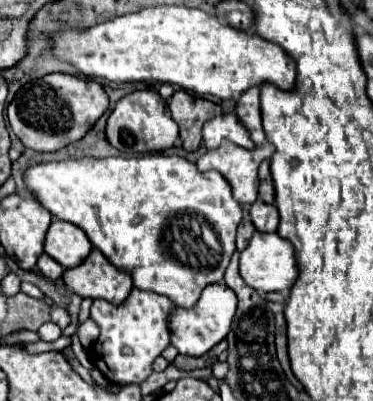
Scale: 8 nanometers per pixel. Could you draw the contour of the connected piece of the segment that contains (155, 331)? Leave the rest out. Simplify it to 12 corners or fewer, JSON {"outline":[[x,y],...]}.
{"outline":[[133,287],[95,299],[89,359],[111,383],[141,383],[169,345],[175,305]]}

